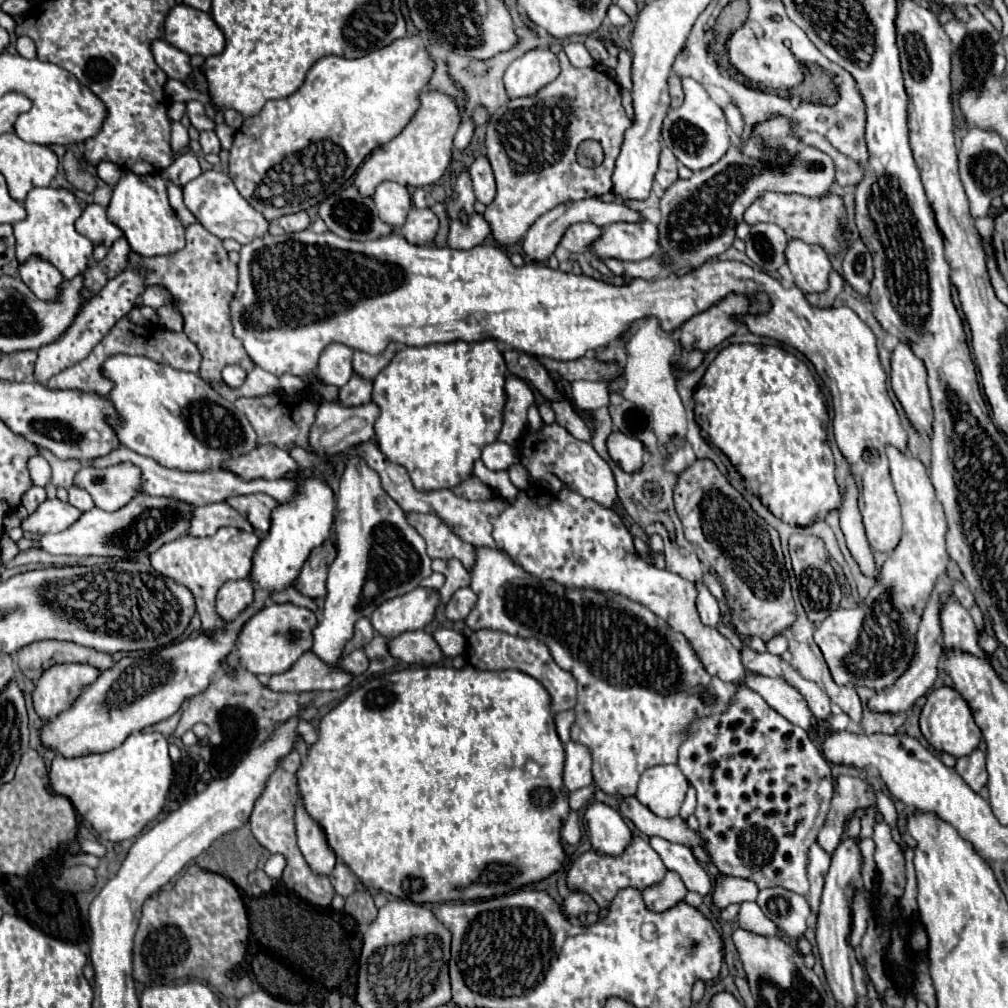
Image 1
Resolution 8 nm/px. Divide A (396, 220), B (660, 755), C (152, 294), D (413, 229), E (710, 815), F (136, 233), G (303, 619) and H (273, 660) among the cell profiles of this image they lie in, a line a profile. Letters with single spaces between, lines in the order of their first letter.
A
B
C
D
E
F
G H

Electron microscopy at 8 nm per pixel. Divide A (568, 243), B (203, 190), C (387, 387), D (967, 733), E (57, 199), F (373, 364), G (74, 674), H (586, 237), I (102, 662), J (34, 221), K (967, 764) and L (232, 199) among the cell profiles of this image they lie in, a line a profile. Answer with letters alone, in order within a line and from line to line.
A H
B L
C
D
E J
F
G
I
K

